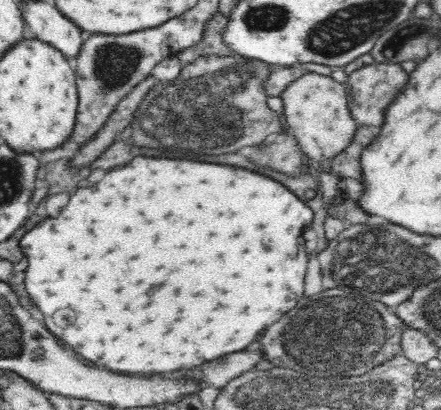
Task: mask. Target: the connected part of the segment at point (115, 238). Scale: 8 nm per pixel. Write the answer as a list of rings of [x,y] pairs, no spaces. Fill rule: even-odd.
[[[136,157],[126,167],[110,171],[102,177],[102,181],[78,189],[68,205],[60,211],[58,219],[46,219],[30,233],[26,233],[20,241],[22,252],[28,257],[26,269],[26,291],[34,305],[44,313],[46,327],[64,339],[78,355],[84,359],[106,365],[115,373],[166,373],[178,369],[190,369],[202,365],[204,361],[218,359],[226,353],[242,351],[246,345],[254,343],[264,335],[264,331],[278,321],[284,313],[296,307],[296,303],[304,297],[304,277],[308,269],[308,255],[304,247],[302,229],[312,223],[313,209],[302,203],[290,189],[280,185],[278,181],[252,173],[242,167],[218,165],[218,163],[202,163],[202,161],[180,161],[180,159],[160,159],[160,157]]]

